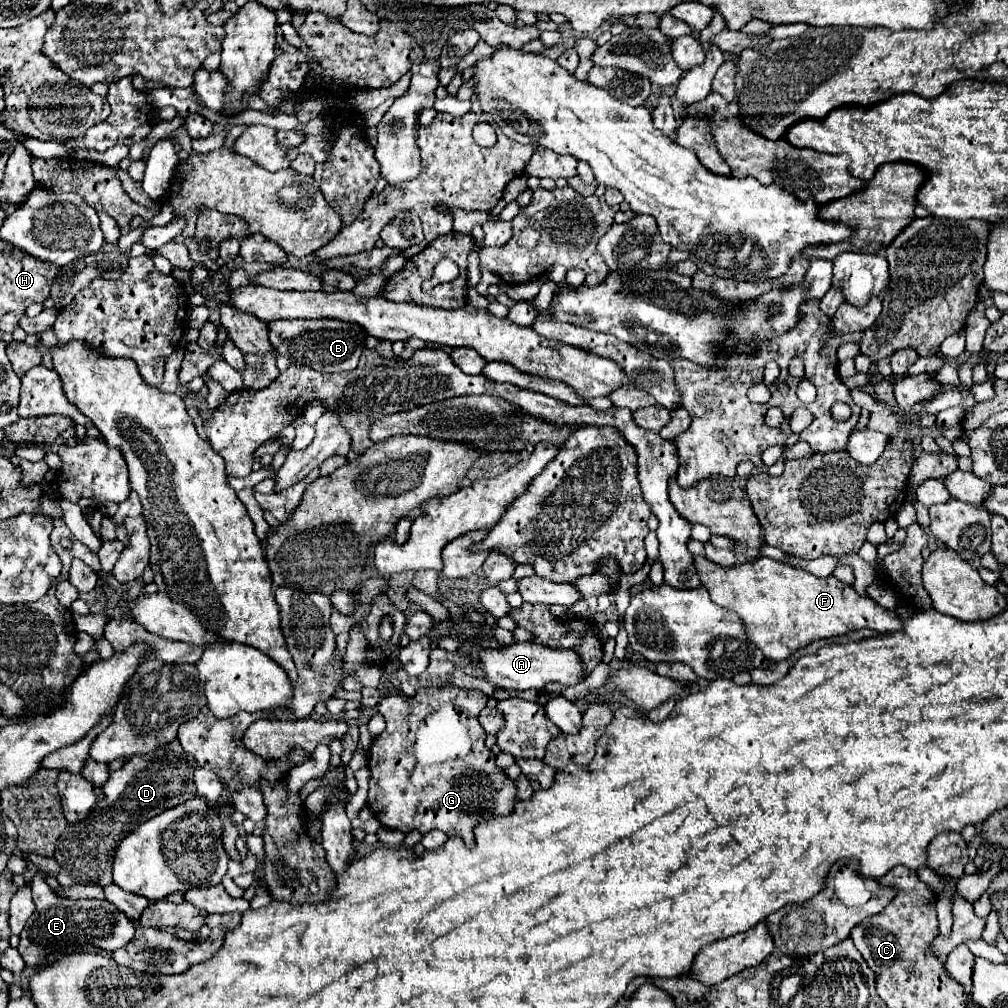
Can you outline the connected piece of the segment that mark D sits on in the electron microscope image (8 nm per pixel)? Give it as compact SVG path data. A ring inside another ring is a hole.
M173 740L151 754L129 758L123 764L123 768L111 772L109 780L101 788L105 798L91 810L87 818L69 824L55 846L53 858L59 864L57 874L59 884L61 886L111 884L113 882L111 866L121 840L127 838L139 824L147 822L149 818L165 812L167 808L173 808L181 802L195 798L197 794L193 782L195 768L197 768L195 758L191 758L191 754L187 754L181 748L179 740Z

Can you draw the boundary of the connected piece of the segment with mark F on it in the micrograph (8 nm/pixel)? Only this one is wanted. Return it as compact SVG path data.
M695 556L695 568L711 600L737 612L747 638L775 662L789 658L797 648L813 640L843 636L857 628L871 628L881 634L901 630L901 620L893 612L887 612L867 596L859 596L835 576L817 578L801 568L771 558L757 558L755 562L725 568L705 556Z

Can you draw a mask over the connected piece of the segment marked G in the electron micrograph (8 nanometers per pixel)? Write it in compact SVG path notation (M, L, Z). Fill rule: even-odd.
M429 686L421 688L415 698L405 700L403 696L385 696L377 710L385 716L387 728L371 744L369 754L369 806L375 818L403 834L419 830L427 834L431 830L441 830L447 836L463 838L467 848L475 846L475 826L483 820L509 816L517 802L517 786L503 768L495 764L495 754L485 746L485 730L479 726L477 716L485 708L487 696L481 690L467 690L455 686Z

